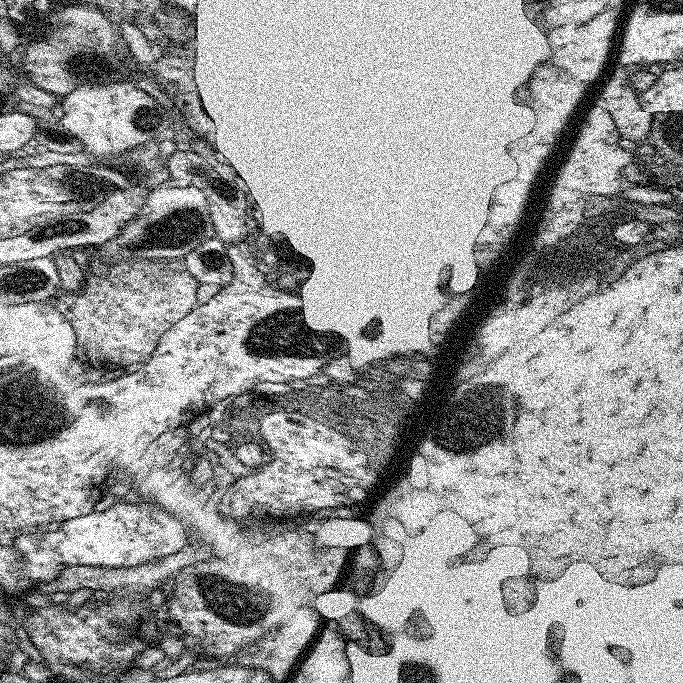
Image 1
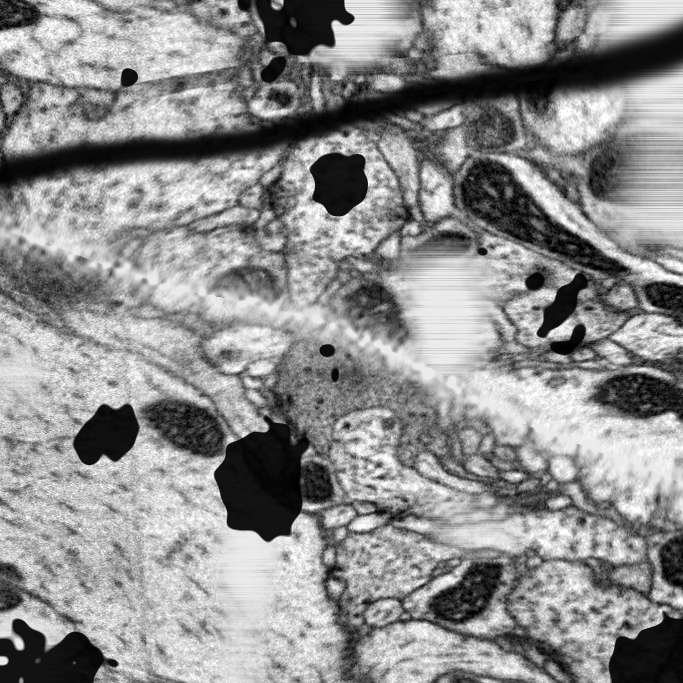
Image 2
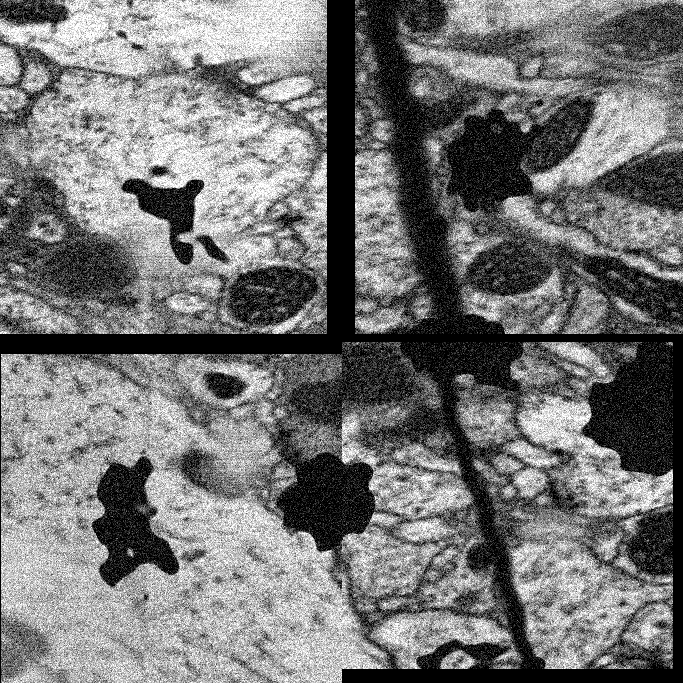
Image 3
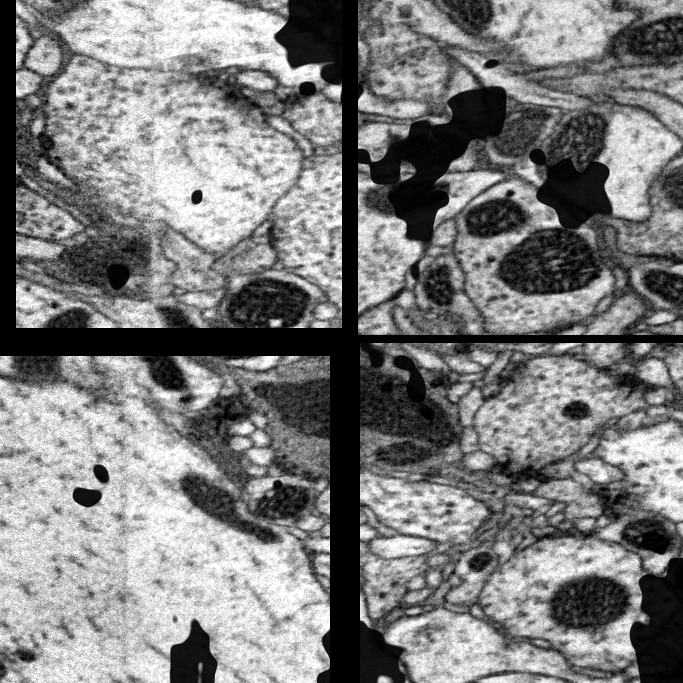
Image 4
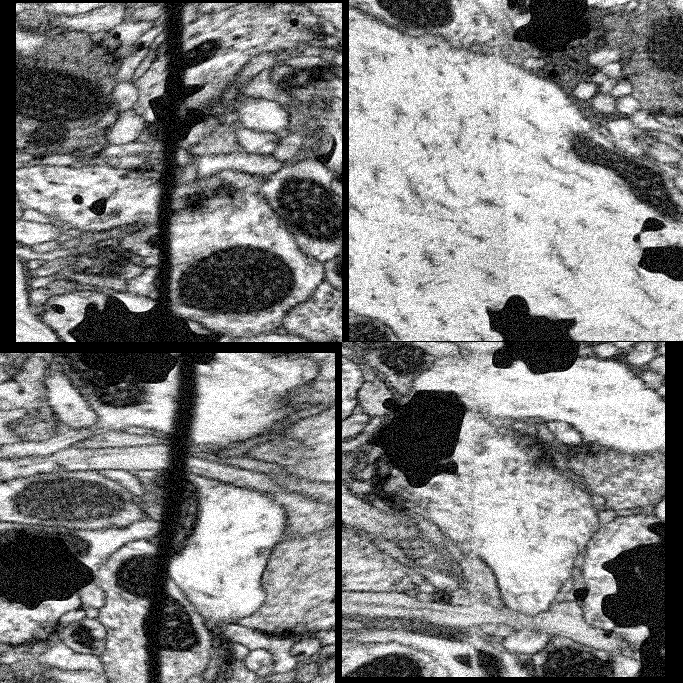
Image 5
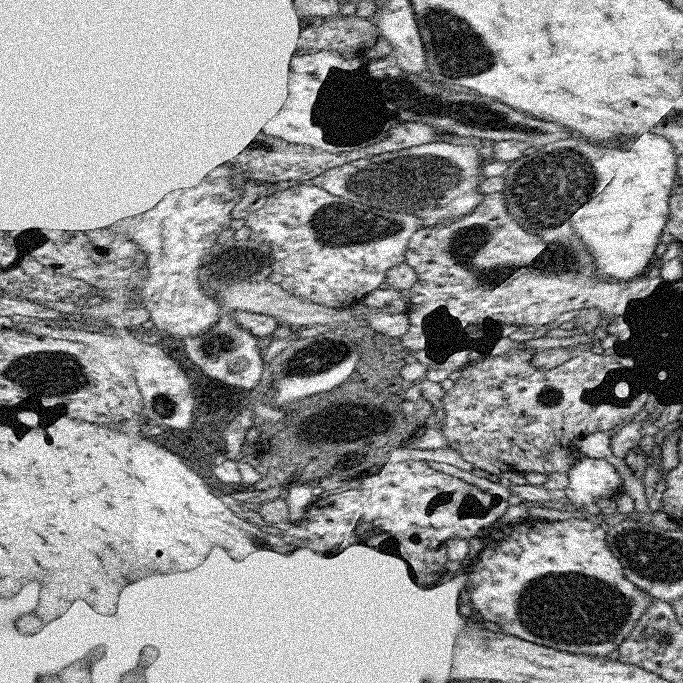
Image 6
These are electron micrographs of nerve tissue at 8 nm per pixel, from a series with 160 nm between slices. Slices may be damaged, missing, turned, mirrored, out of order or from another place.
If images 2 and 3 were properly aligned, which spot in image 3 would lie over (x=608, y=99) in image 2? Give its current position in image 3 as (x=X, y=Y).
(x=639, y=131)

